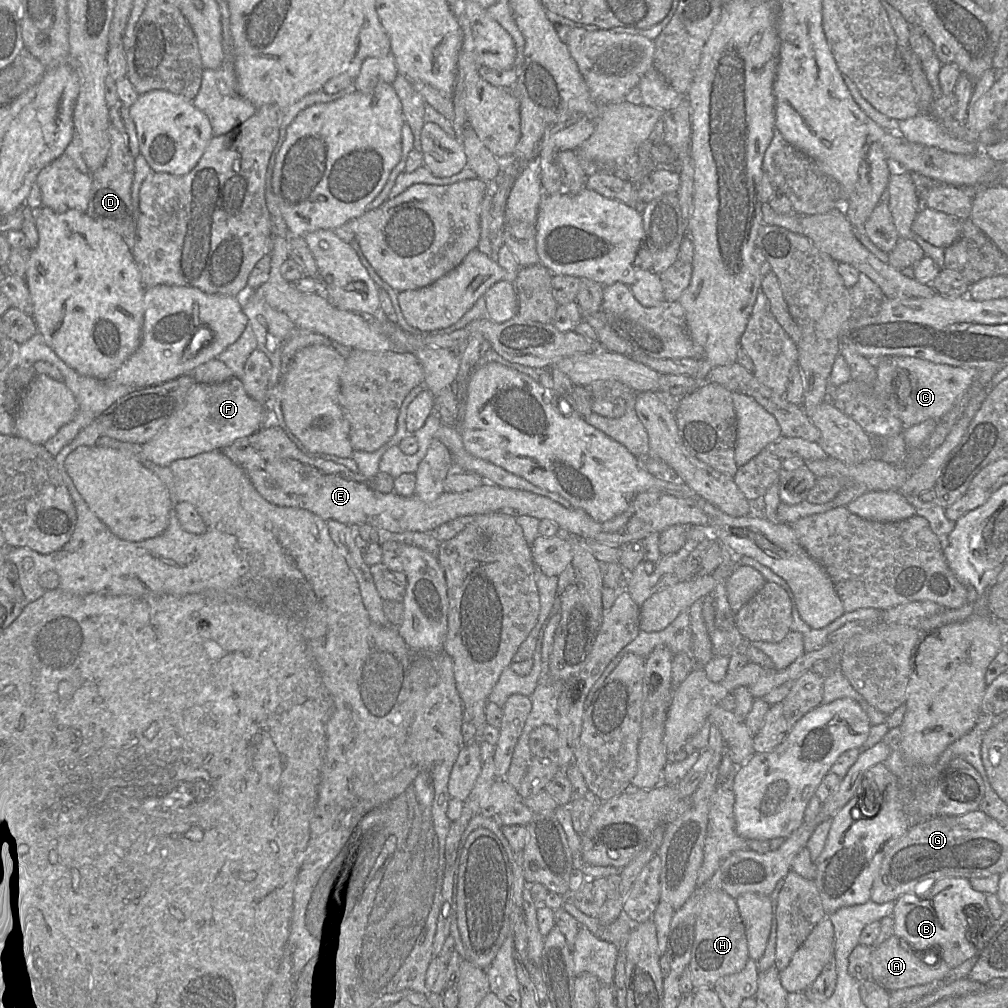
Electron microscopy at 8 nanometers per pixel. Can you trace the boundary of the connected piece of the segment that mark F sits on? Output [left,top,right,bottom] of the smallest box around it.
[140,376,269,466]

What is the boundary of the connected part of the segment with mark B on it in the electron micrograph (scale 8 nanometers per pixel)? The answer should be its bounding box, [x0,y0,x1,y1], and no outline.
[892,877,995,969]

